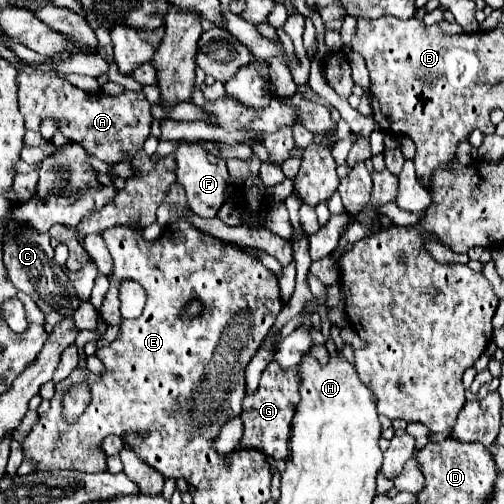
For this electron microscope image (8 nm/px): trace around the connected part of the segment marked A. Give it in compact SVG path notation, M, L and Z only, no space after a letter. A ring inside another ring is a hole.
M18 74L18 100L20 108L26 114L58 120L58 128L68 140L82 144L90 154L108 164L122 162L120 152L136 152L150 136L150 102L144 98L142 92L126 90L120 96L104 96L96 92L90 96L56 76Z

